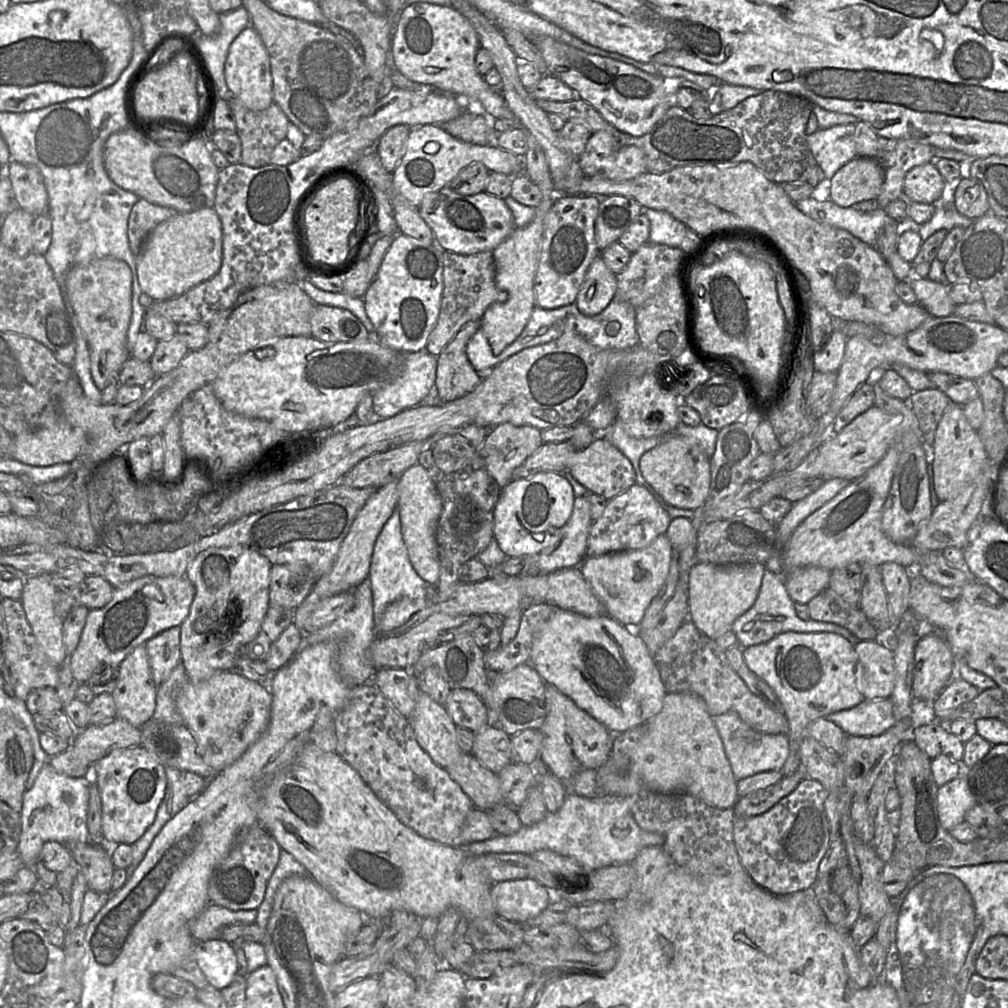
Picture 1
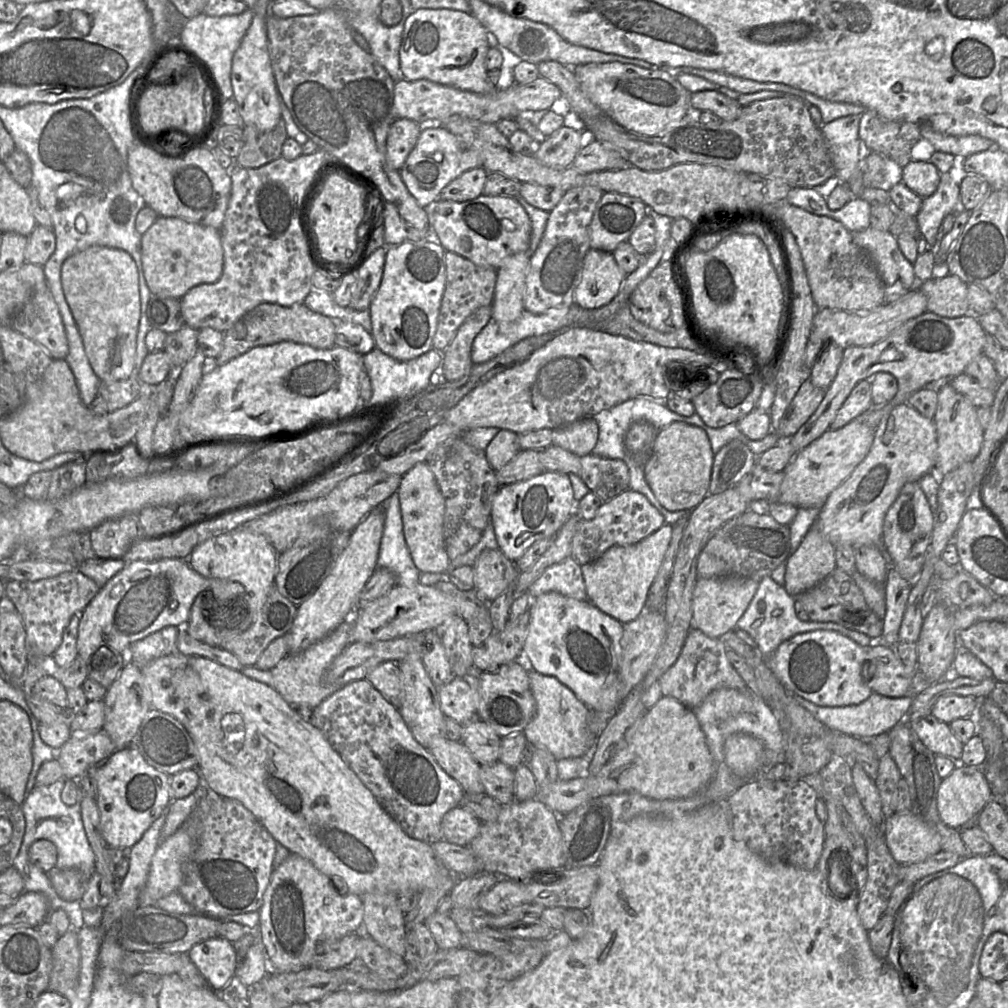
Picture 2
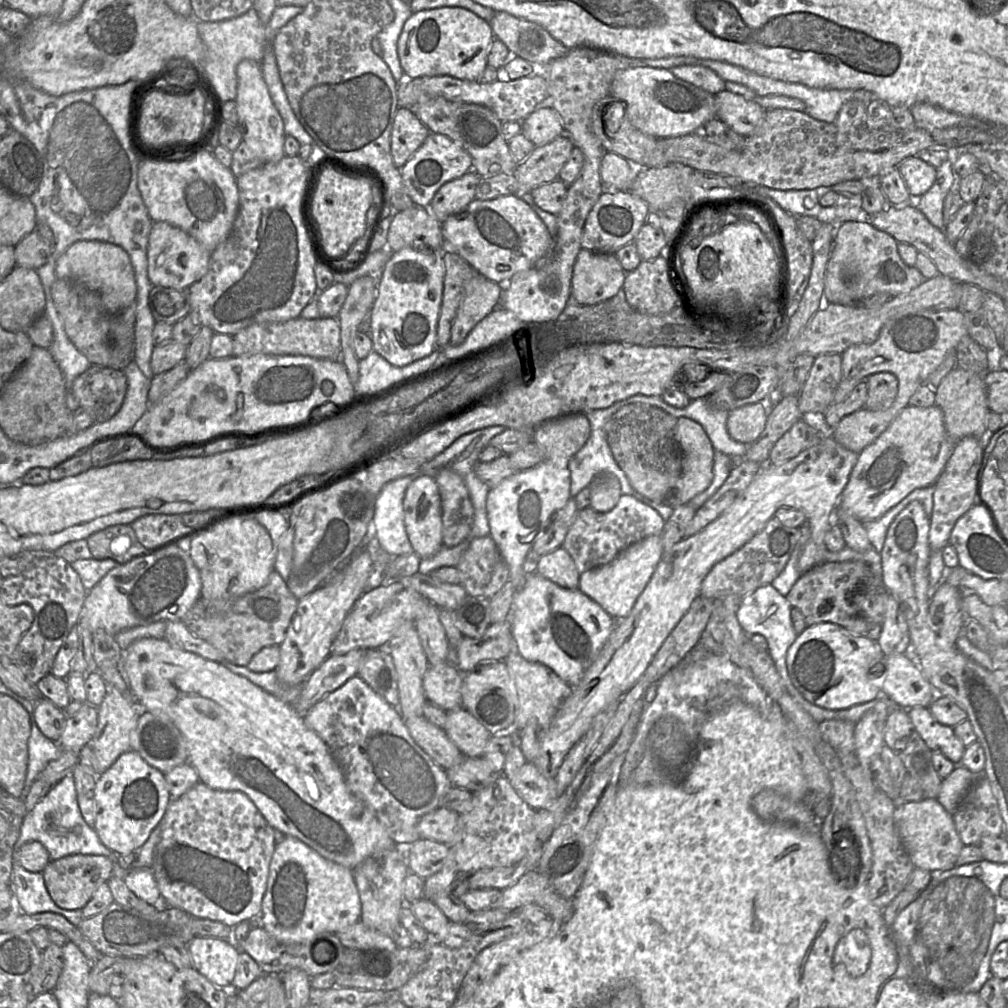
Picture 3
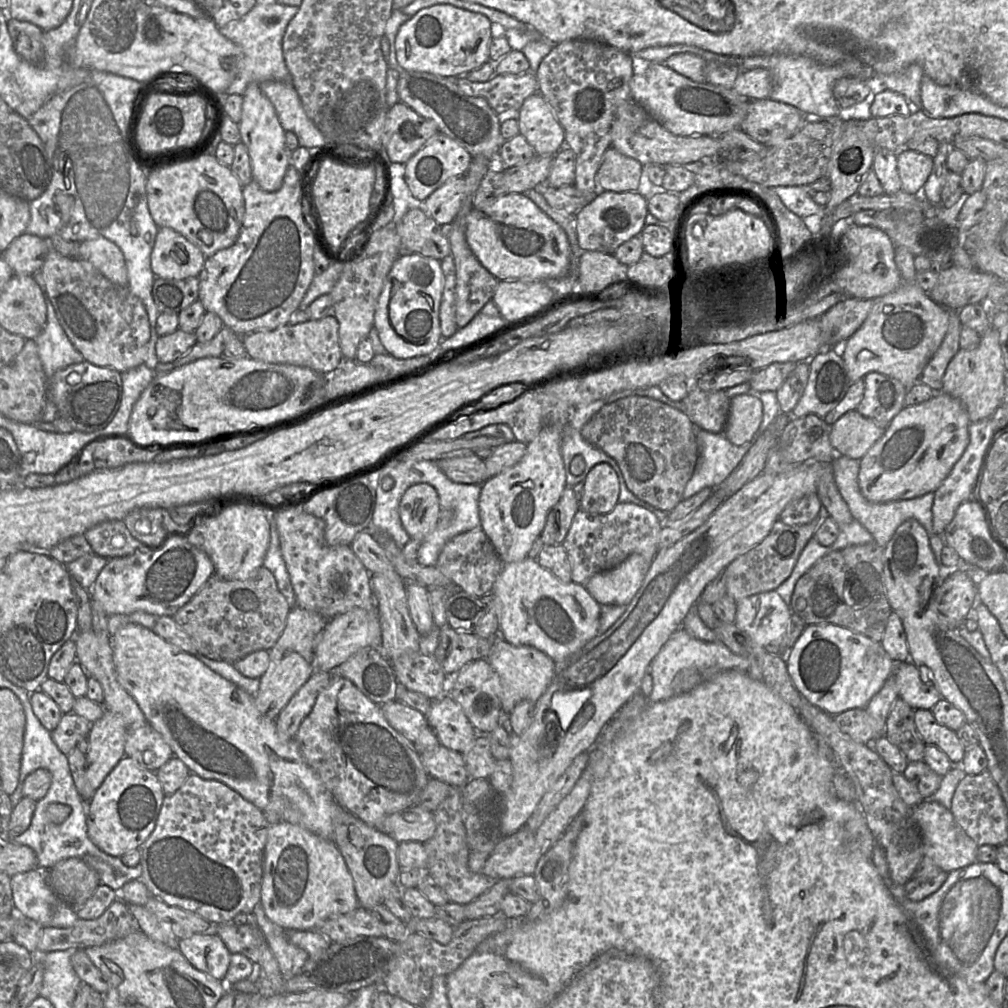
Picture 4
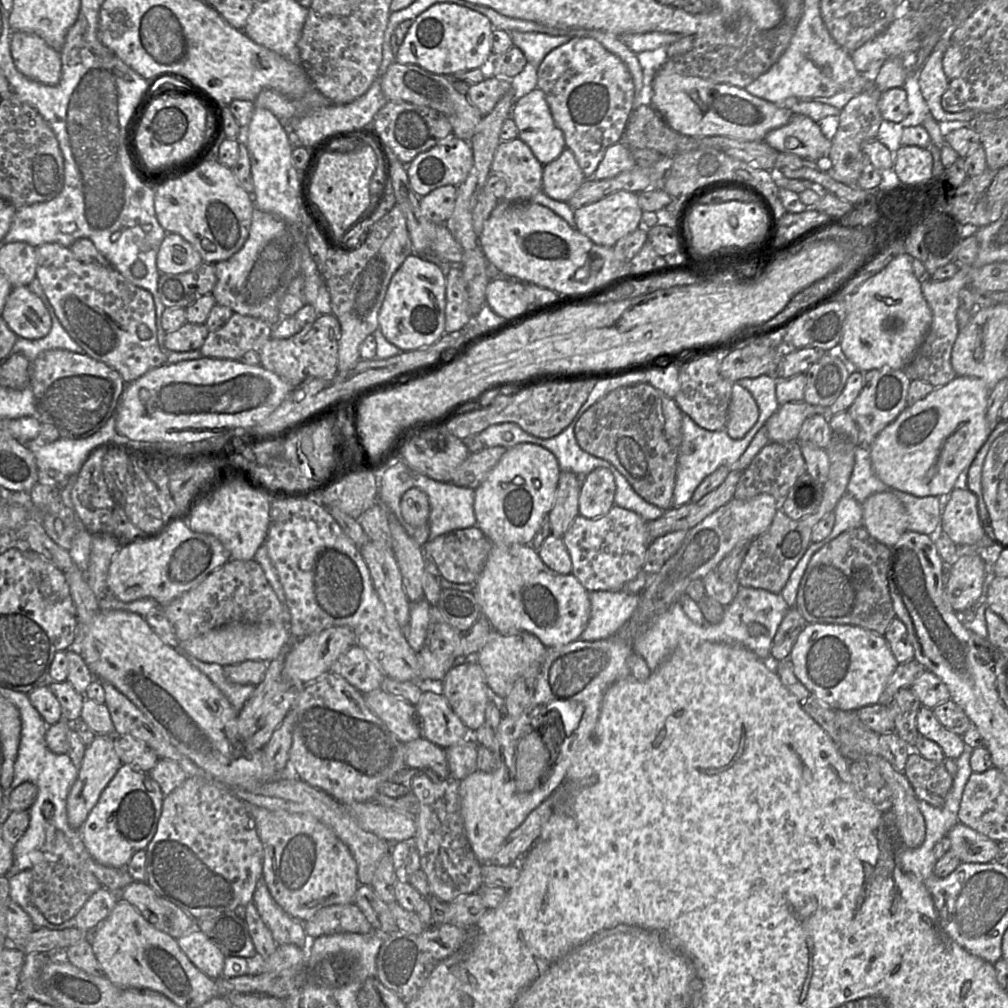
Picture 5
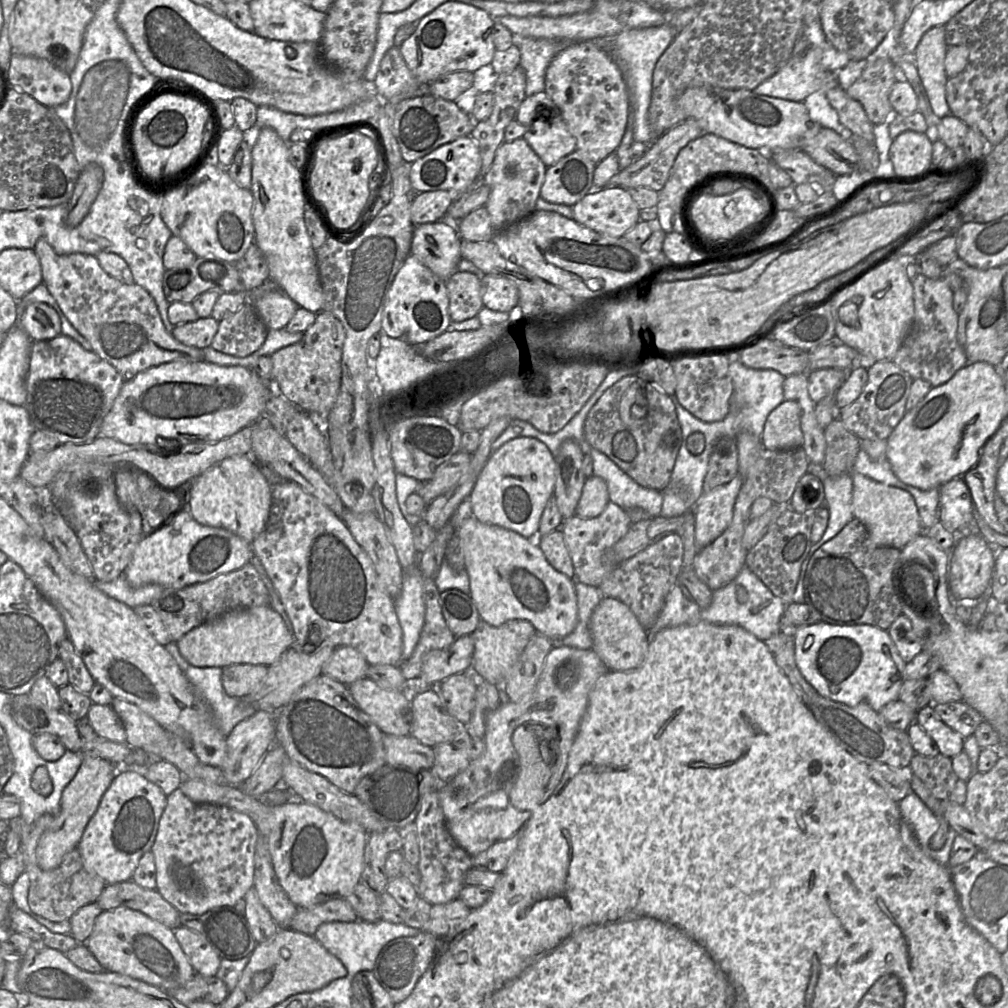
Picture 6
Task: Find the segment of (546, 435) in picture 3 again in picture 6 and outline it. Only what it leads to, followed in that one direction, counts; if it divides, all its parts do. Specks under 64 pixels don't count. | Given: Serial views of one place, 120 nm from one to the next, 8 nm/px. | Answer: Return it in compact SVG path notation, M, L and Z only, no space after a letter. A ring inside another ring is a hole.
M514 438L491 453L479 474L468 497L472 516L536 541L541 515L554 494L555 479L555 459L548 447L535 438Z

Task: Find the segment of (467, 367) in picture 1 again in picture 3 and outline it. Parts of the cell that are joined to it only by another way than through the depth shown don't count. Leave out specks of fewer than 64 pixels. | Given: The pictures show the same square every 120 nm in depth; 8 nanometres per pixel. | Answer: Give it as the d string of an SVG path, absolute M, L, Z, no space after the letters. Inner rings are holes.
M480 273L467 282L452 328L450 345L460 345L470 331L490 314L501 301L504 284L489 280Z

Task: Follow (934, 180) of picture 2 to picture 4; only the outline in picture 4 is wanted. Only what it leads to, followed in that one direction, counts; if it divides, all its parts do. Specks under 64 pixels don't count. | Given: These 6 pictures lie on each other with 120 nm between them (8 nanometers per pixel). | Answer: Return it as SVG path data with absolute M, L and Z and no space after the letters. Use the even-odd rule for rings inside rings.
M902 149L896 156L902 190L916 194L924 187L932 172L933 158L911 149Z

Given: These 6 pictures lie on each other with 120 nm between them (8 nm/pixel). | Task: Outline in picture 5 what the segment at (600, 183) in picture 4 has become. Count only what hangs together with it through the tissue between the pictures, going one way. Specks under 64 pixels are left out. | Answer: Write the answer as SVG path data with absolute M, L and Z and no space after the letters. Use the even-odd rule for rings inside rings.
M617 142L606 149L592 179L613 178L622 172L633 169L635 166L633 151L624 142Z

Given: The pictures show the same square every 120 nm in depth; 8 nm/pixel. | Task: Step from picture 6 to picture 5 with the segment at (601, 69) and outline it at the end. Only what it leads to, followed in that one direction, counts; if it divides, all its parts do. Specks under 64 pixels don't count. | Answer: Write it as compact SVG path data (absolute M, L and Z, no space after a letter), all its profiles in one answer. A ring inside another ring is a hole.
M575 36L545 56L537 68L537 87L545 94L553 120L564 134L566 148L574 154L585 179L591 179L606 149L622 141L633 110L634 83L626 65L597 40Z

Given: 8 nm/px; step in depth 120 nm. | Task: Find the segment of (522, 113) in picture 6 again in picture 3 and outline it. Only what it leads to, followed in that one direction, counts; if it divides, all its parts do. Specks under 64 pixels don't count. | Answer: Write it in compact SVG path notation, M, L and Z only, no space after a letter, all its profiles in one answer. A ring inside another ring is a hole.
M550 99L521 122L521 132L533 145L545 145L564 134L563 124L550 106Z

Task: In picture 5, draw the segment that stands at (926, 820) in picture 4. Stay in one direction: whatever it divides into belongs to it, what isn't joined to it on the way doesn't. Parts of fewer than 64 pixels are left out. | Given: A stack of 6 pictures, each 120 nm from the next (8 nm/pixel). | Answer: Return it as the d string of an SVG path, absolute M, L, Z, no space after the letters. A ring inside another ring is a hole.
M962 823L955 824L947 834L948 850L960 859L961 863L989 863L998 860L998 843L987 836L978 833Z

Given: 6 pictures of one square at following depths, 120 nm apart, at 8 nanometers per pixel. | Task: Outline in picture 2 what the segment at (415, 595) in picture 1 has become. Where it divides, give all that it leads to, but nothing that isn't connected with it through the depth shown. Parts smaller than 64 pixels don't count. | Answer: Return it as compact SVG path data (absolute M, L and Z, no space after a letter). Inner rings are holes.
M394 492L384 503L384 529L381 538L377 568L387 569L396 577L396 585L411 587L418 583L434 586L447 579L447 573L421 573L415 566L407 546L399 496Z

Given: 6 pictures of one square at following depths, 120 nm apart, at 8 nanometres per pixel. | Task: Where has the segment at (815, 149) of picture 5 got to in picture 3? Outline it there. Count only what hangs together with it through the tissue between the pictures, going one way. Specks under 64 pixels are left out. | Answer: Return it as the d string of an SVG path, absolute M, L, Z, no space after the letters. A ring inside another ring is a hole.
M724 90L714 94L716 117L742 136L751 135L762 122L766 109L754 100Z

